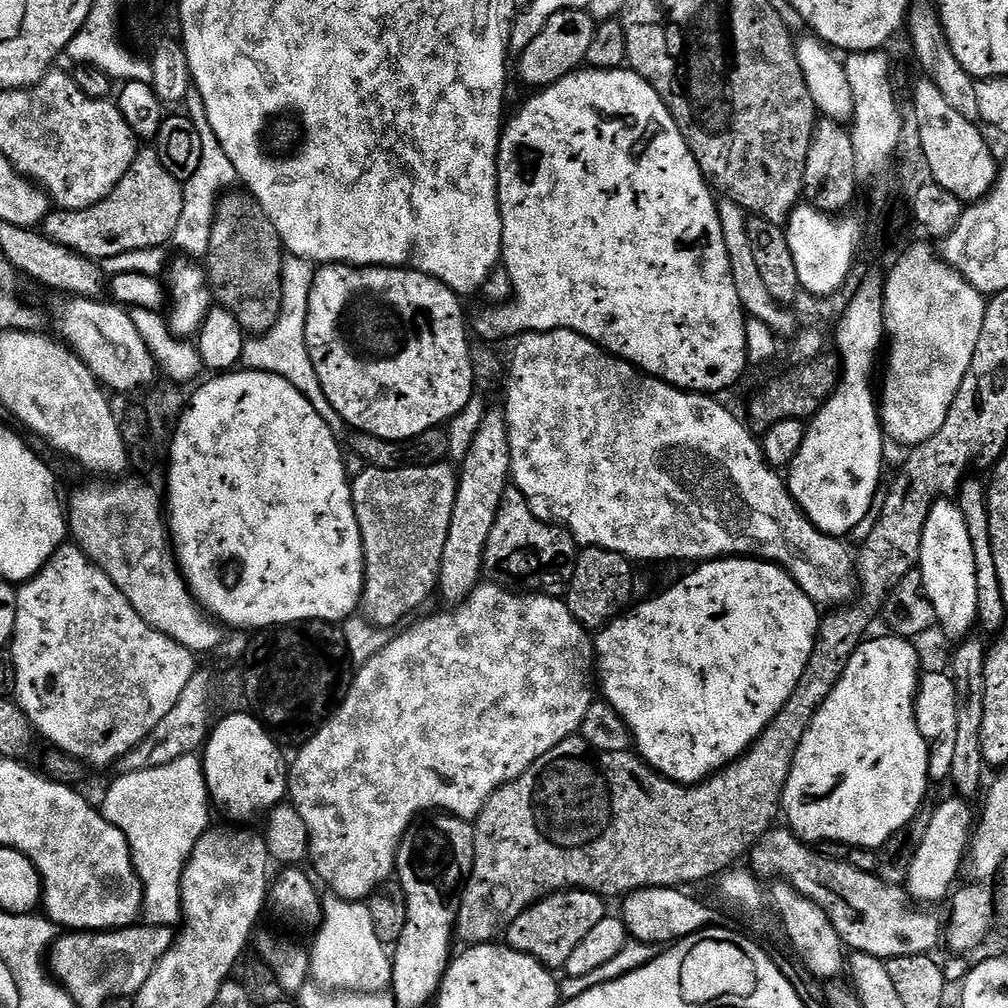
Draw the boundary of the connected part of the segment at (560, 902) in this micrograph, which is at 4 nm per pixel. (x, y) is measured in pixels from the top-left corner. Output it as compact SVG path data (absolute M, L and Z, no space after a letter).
M574 890L569 894L556 894L545 898L539 904L527 908L514 923L509 926L506 933L507 947L515 952L534 958L549 970L567 969L570 954L578 950L578 944L602 922L606 915L605 897L597 896L594 892Z

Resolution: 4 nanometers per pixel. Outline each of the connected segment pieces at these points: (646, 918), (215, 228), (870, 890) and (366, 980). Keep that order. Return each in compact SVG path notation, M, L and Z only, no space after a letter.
M644 888L629 893L623 899L620 919L627 929L629 937L646 944L664 944L666 946L683 939L695 937L705 931L716 918L715 912L700 901L675 888Z
M247 194L228 196L214 208L206 245L206 279L215 303L232 314L248 334L268 334L281 311L280 271L286 256L276 256L278 235L258 201Z
M830 858L824 868L816 868L816 864L812 864L812 886L806 895L813 903L819 904L830 922L835 924L843 943L853 952L865 952L881 958L922 956L935 953L935 948L942 944L942 924L940 928L939 918L928 912L919 912L921 909L914 906L903 887L885 884L879 875L860 872L847 862L839 864L836 858Z
M335 894L323 897L323 923L319 925L316 941L310 947L310 976L321 989L335 990L340 994L380 994L392 982L393 957L374 930L371 907L364 902L341 900Z

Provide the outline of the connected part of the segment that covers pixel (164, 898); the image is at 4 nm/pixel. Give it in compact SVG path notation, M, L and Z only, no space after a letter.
M199 755L183 756L166 766L150 770L128 772L119 775L104 796L102 815L115 828L122 830L132 851L132 865L144 883L146 901L146 920L152 926L176 926L181 923L180 880L184 877L184 867L192 857L196 843L209 831L208 808L210 797L208 783L204 777L204 765Z

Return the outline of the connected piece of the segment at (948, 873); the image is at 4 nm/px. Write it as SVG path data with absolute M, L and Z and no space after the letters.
M962 798L953 799L937 808L908 863L908 872L920 872L920 896L924 896L924 904L934 904L951 895L970 846L974 830L970 804Z

